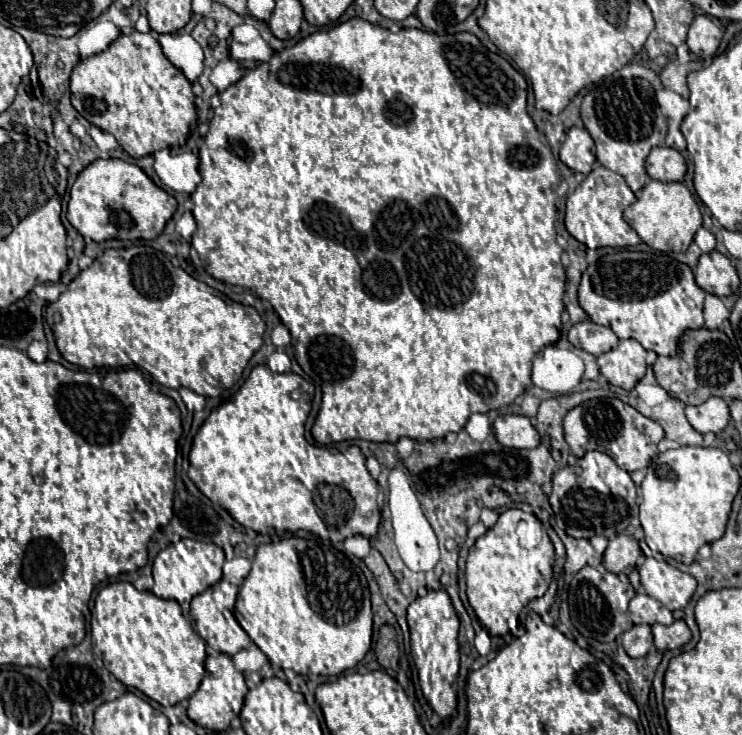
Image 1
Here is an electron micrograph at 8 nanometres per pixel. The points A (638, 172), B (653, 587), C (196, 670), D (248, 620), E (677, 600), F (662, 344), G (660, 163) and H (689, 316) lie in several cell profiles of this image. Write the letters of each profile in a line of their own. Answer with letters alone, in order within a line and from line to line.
A
B E
C
D
F H
G

